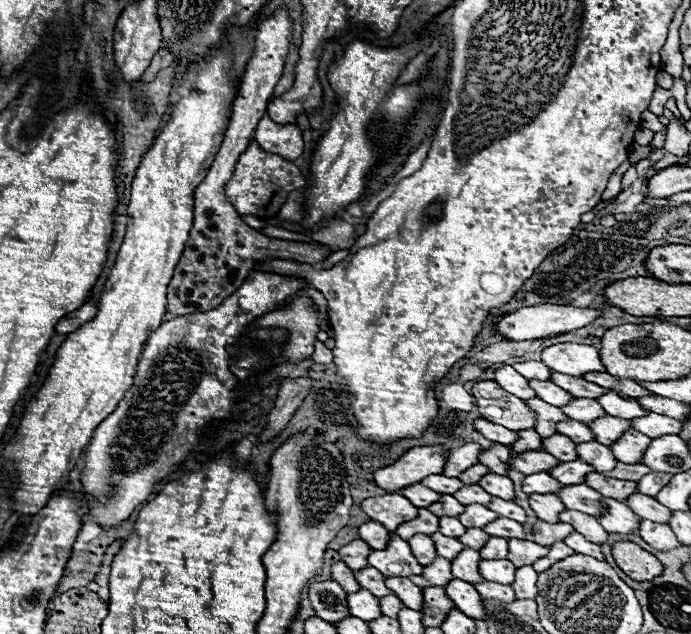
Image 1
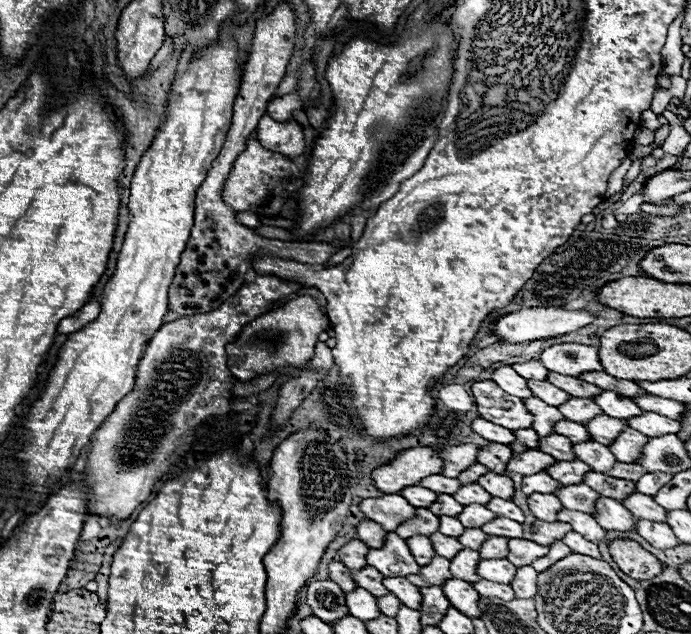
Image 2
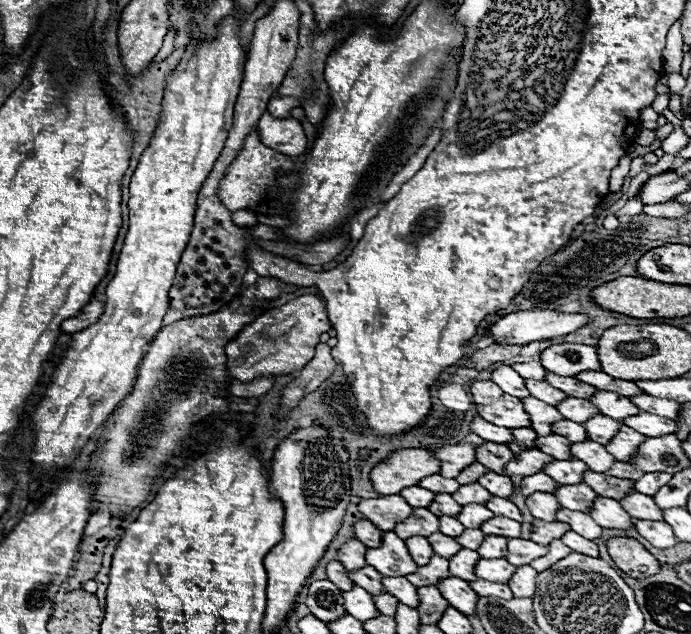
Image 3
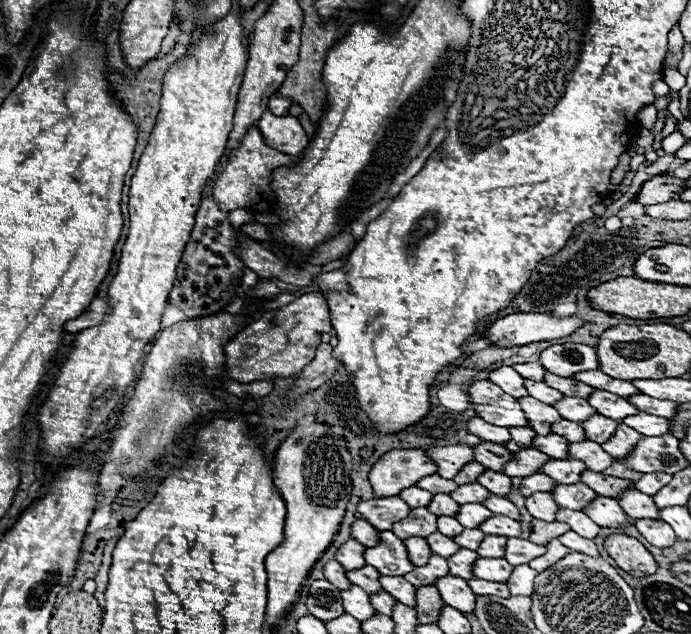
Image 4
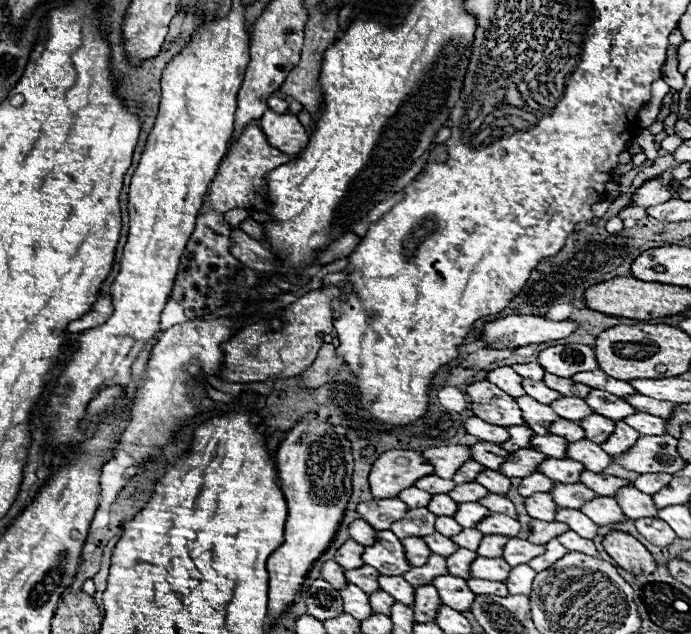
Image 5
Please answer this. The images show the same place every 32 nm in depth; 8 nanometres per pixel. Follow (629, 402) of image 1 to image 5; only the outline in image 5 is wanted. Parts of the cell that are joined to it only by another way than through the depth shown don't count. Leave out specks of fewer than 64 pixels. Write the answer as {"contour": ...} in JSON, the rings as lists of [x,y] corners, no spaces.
{"contour":[[[592,390],[592,394],[588,394],[588,398],[584,398],[586,404],[592,408],[592,412],[610,418],[610,420],[624,420],[630,414],[636,414],[636,410],[632,406],[628,406],[624,400],[604,392],[604,390]]]}

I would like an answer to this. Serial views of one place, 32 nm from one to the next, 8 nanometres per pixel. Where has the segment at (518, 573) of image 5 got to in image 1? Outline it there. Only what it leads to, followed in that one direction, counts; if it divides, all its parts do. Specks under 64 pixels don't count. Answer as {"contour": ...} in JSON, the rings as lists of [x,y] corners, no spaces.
{"contour":[[[522,566],[516,570],[516,580],[512,582],[512,588],[516,592],[516,598],[534,598],[538,594],[536,588],[536,570],[532,566]]]}

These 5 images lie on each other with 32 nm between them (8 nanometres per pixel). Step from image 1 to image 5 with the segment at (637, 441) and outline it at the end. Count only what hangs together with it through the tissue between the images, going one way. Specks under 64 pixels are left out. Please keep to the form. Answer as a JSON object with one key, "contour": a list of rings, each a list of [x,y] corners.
{"contour":[[[618,420],[614,432],[610,434],[610,438],[606,442],[602,442],[600,446],[604,448],[604,452],[608,452],[610,456],[618,456],[624,450],[628,450],[630,446],[634,446],[634,442],[640,438],[640,434],[636,430],[632,430],[626,422]]]}

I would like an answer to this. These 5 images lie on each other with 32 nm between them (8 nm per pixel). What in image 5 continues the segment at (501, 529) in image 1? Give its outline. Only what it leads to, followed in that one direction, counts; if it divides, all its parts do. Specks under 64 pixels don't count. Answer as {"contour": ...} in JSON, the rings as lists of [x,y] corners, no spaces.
{"contour":[[[490,514],[476,524],[476,530],[480,530],[482,534],[516,536],[520,532],[520,524],[518,524],[518,520],[514,520],[506,514]]]}

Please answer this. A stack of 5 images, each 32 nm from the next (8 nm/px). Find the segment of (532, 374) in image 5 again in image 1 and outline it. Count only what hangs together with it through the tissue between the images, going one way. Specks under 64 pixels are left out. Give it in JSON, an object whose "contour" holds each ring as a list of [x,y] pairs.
{"contour":[[[528,360],[528,362],[522,362],[522,364],[514,364],[514,368],[526,380],[548,380],[548,374],[552,372],[540,360]]]}

